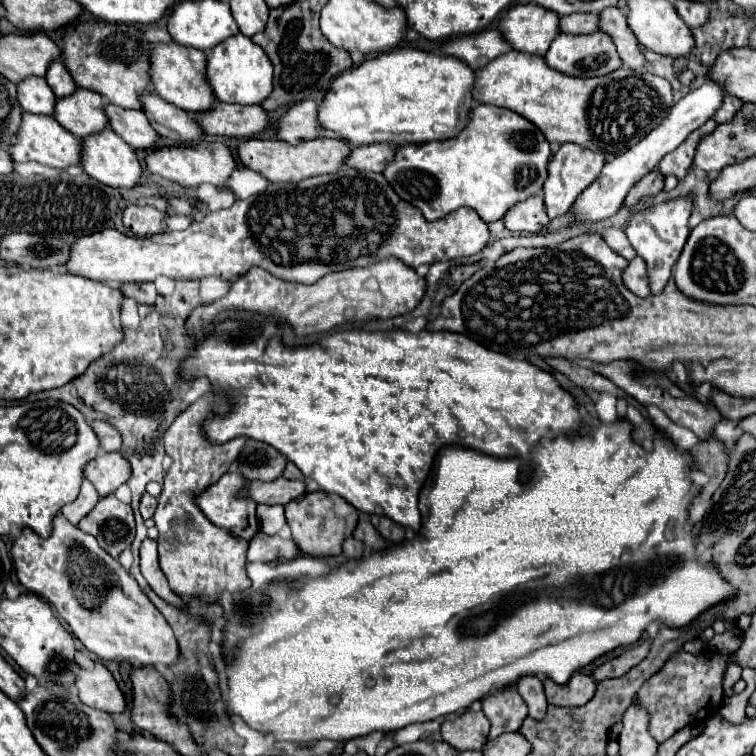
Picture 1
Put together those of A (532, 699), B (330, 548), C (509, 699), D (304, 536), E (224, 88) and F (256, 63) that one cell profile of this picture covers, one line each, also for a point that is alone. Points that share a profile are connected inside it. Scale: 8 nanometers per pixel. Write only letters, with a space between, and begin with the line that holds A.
A
B D
C
E F

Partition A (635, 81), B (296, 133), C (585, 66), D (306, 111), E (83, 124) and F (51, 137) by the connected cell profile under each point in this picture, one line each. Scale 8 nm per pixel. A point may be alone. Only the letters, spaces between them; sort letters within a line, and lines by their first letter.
A
B D
C
E
F

